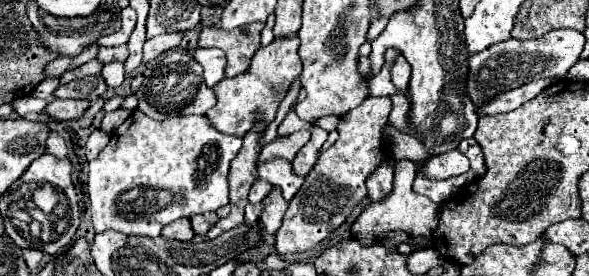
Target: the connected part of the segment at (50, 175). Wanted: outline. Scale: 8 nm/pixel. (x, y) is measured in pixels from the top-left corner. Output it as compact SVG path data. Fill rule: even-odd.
M43 153L37 157L27 171L17 179L17 183L51 183L53 187L63 189L63 193L75 193L71 181L71 161L57 159L55 155Z

